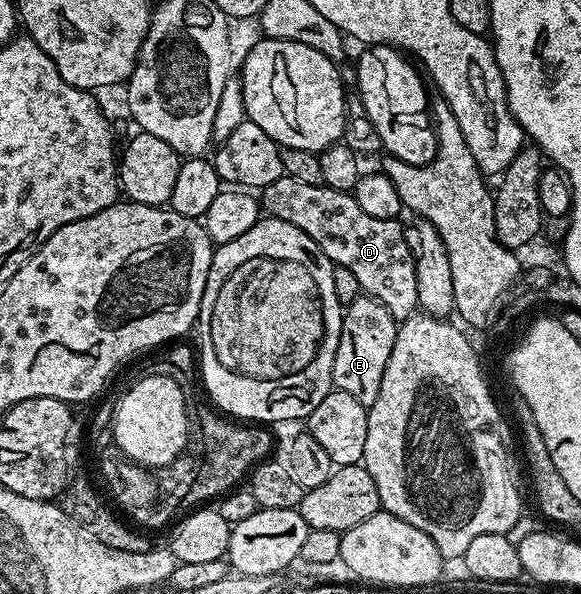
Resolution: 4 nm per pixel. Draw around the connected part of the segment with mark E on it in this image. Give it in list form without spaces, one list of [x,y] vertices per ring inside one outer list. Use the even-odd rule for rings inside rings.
[[[361,294],[352,304],[346,305],[341,338],[333,358],[332,385],[338,391],[353,394],[357,402],[370,406],[381,390],[381,378],[385,378],[385,366],[389,366],[389,354],[393,354],[393,342],[398,333],[399,324],[389,310],[371,296]]]

